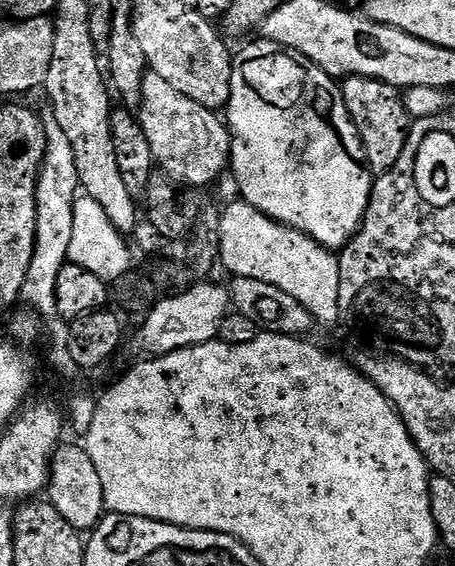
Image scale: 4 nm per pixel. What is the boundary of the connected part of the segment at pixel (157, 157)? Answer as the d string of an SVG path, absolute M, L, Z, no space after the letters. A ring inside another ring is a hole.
M151 72L146 74L138 119L150 142L155 165L177 183L201 188L210 185L223 170L225 173L229 169L232 134L225 119L217 111L202 108L202 104L194 104L190 96L182 96L182 92L166 84L162 76Z

